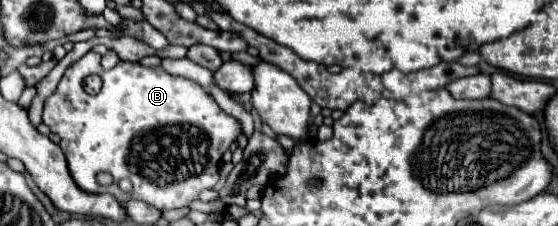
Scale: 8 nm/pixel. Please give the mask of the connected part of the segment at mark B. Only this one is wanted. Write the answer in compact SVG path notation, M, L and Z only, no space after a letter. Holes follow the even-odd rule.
M96 52L84 54L78 62L74 62L72 66L66 68L66 72L64 72L60 84L58 84L58 90L56 90L54 94L50 94L50 96L44 100L44 118L42 118L42 122L44 122L52 132L56 132L56 134L60 136L60 146L62 146L62 152L66 154L68 170L70 170L72 178L74 178L74 182L76 182L76 186L78 186L80 190L84 190L84 192L88 192L88 194L104 194L104 192L108 192L108 194L112 194L116 200L120 200L120 204L124 204L124 202L130 200L130 198L142 200L142 202L146 202L146 204L150 204L150 206L154 206L154 208L158 208L158 210L184 208L184 206L188 206L192 200L198 198L200 190L204 190L204 188L214 188L214 184L218 182L218 164L220 164L220 158L222 158L222 154L230 148L230 144L238 138L238 134L240 134L240 130L242 130L242 128L240 128L240 122L238 122L236 118L228 116L226 112L222 112L220 106L218 106L218 104L214 102L214 98L210 96L210 92L206 92L206 90L204 90L202 86L198 86L196 82L192 82L192 80L188 80L188 78L172 76L172 74L168 74L162 66L146 68L146 66L140 66L138 62L118 62L112 70L104 70L104 68L100 66L100 54L96 54ZM88 74L98 74L98 76L102 78L102 90L100 90L96 96L86 94L84 88L82 88L82 80L84 80ZM98 172L110 172L110 174L114 176L114 184L112 184L112 186L102 186L102 184L98 184L98 180L96 180ZM122 178L128 178L128 180L134 184L134 190L132 190L130 194L126 194L126 192L120 190L118 182L120 182Z

